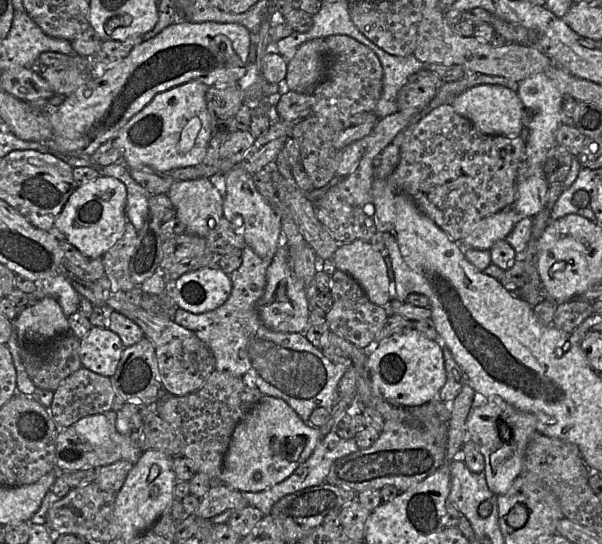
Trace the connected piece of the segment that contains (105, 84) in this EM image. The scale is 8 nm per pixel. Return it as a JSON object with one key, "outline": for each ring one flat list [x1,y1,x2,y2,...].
{"outline":[[177,21,155,37,135,46,127,57,105,70,94,64,94,77,65,98,56,109,48,111,52,137,45,144,56,153,77,158,91,158,104,143,111,141,128,121,153,98,164,91,198,80,208,87,227,85,241,79,247,71,251,32,236,23]]}

